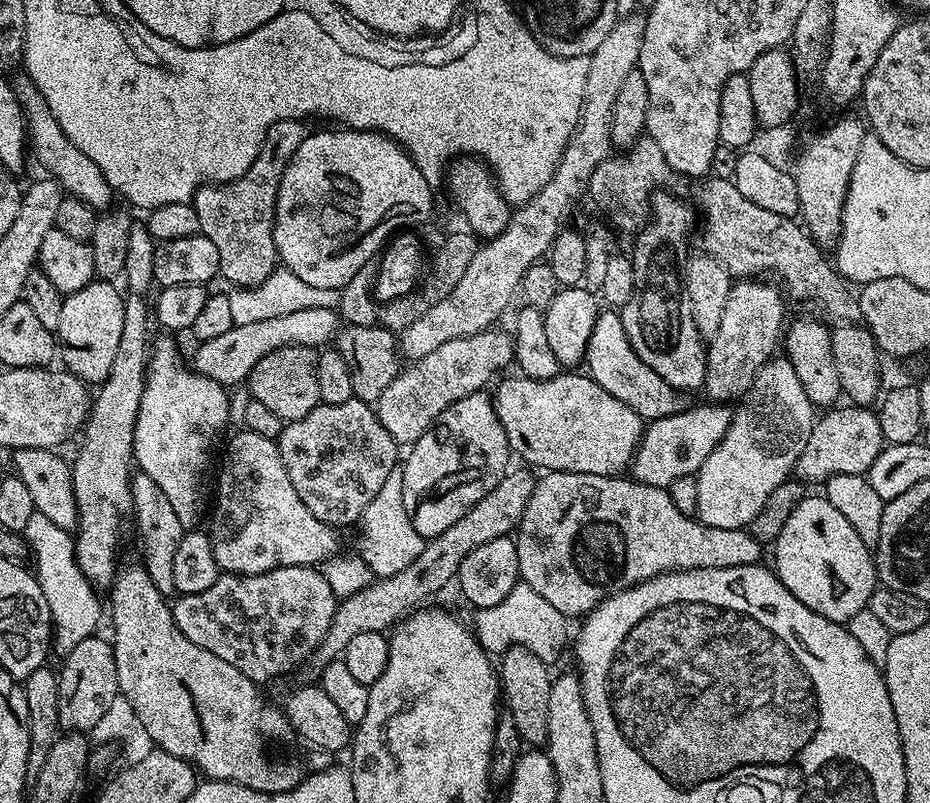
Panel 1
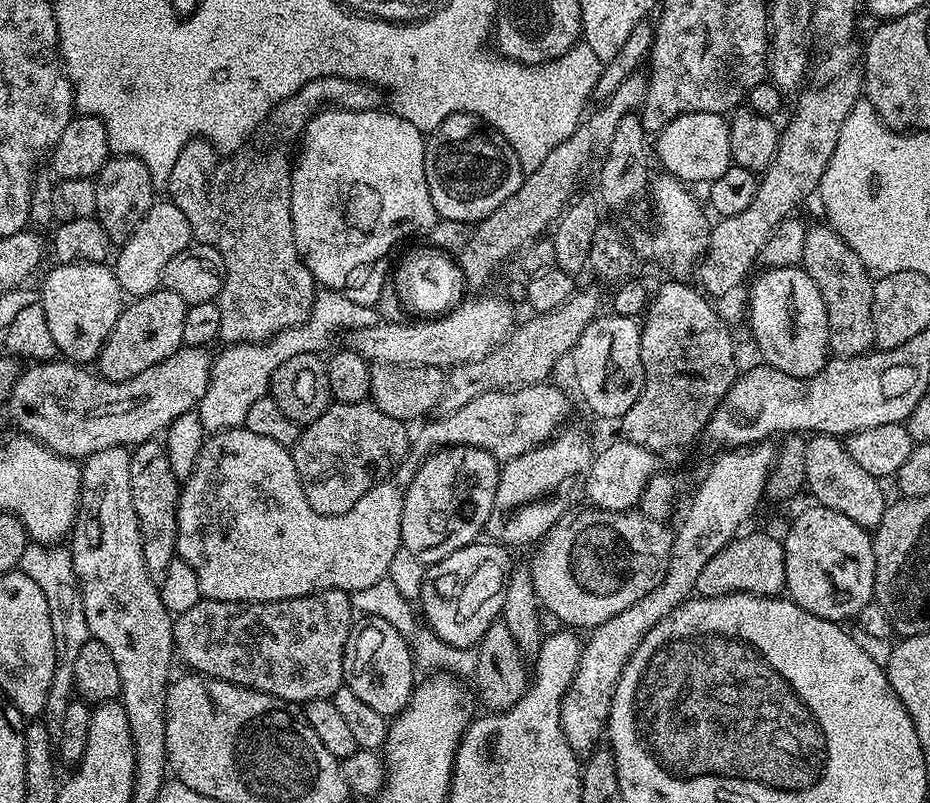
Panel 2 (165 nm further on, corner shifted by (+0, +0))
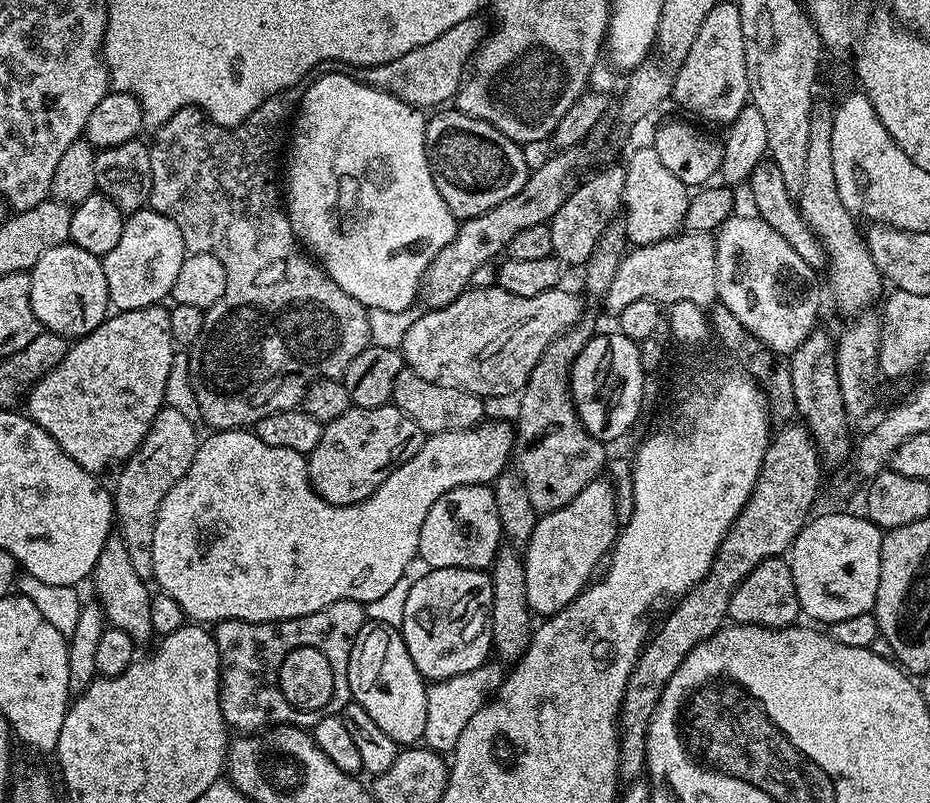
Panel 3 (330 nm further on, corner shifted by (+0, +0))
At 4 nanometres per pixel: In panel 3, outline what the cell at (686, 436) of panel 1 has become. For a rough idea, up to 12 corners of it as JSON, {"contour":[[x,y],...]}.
{"contour":[[597,478],[537,519],[526,598],[547,618],[611,553],[614,490]]}

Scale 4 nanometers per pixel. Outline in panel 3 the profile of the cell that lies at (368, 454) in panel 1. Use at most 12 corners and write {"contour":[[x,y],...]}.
{"contour":[[389,402],[350,406],[307,453],[328,504],[370,498],[426,434]]}

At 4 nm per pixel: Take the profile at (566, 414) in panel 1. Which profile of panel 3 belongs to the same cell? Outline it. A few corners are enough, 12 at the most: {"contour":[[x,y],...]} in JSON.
{"contour":[[504,420],[433,432],[366,498],[305,453],[204,436],[154,522],[189,621],[367,605],[430,506],[491,485]]}

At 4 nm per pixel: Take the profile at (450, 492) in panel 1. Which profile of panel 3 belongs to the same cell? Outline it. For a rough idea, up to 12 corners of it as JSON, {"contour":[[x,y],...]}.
{"contour":[[458,486],[426,514],[418,556],[433,568],[491,569],[496,493]]}

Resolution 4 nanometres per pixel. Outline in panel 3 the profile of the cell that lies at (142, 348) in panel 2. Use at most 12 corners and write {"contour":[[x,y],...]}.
{"contour":[[117,311],[30,389],[26,414],[87,472],[165,407],[170,311]]}

